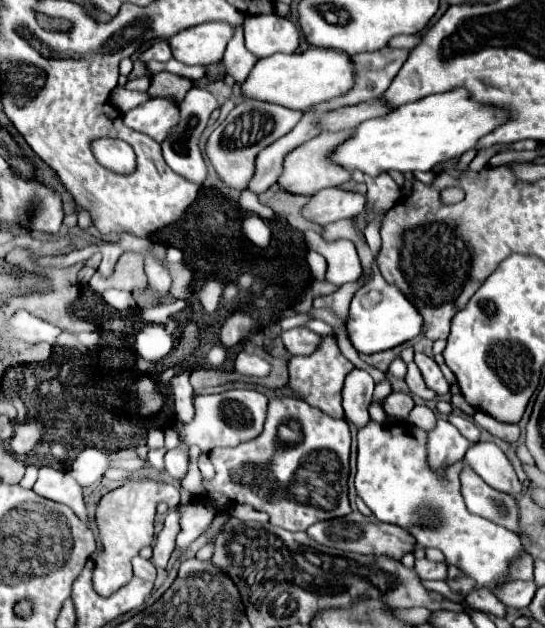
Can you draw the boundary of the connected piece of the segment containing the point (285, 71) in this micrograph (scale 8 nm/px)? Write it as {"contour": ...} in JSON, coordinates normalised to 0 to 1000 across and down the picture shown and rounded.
{"contour":[[[569,75],[558,84],[536,84],[536,88],[506,84],[499,91],[477,94],[459,113],[455,126],[448,129],[444,145],[451,154],[462,154],[462,158],[495,161],[521,170],[561,177],[572,167],[583,167],[639,148],[646,135],[650,135],[650,110],[646,110],[642,88],[617,78]]]}

